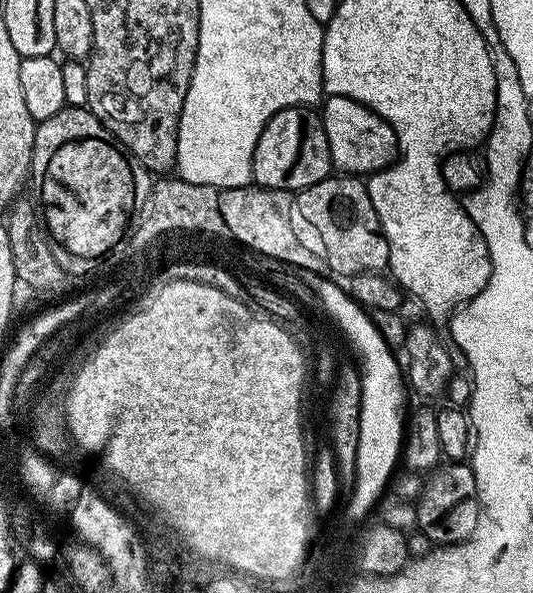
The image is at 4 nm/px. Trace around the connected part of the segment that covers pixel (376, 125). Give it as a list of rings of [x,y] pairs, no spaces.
[[[331,94],[321,103],[328,152],[335,171],[346,176],[369,176],[386,169],[399,157],[396,132],[376,112],[348,96]]]

